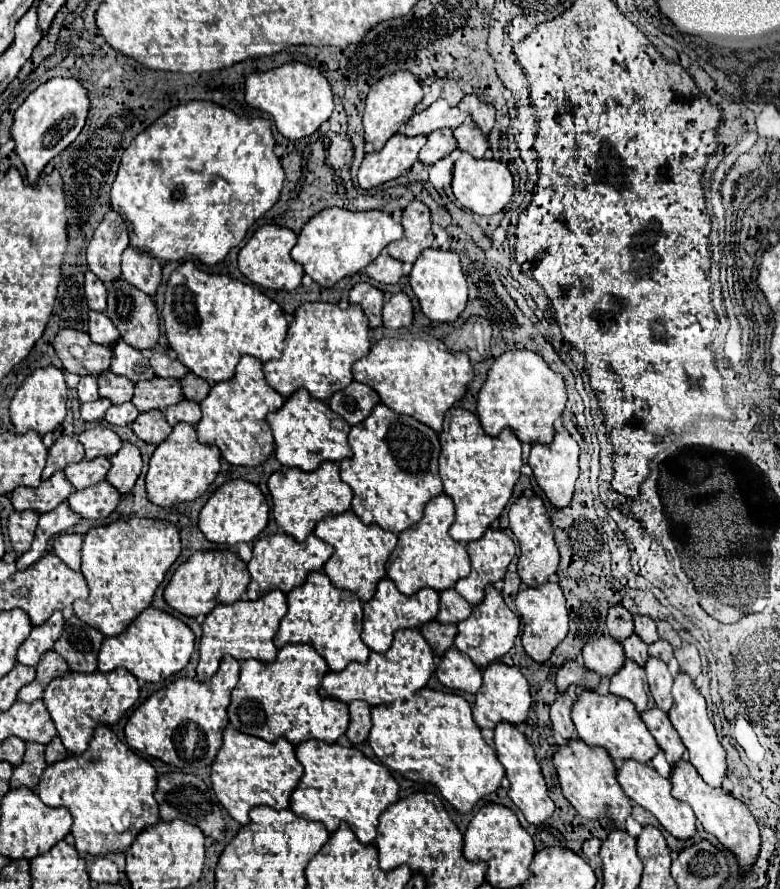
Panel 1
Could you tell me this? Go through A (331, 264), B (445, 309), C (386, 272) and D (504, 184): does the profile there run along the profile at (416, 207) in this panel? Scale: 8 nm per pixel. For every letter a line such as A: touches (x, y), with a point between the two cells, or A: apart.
A: touches (397, 239)
B: touches (420, 254)
C: touches (393, 257)
D: apart

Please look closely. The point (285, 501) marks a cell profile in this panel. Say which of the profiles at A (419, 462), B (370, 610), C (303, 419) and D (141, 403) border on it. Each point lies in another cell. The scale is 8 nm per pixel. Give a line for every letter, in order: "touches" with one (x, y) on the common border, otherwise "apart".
A: touches (345, 483)
B: apart
C: touches (312, 470)
D: apart

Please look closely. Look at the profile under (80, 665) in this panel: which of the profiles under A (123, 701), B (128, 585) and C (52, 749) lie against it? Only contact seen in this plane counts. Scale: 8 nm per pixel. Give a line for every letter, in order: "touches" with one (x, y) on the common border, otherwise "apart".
A: touches (82, 672)
B: touches (89, 625)
C: apart

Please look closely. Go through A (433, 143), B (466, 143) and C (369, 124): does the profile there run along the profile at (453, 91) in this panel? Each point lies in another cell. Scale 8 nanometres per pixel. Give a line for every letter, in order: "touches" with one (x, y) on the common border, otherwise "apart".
A: apart
B: apart
C: touches (419, 101)

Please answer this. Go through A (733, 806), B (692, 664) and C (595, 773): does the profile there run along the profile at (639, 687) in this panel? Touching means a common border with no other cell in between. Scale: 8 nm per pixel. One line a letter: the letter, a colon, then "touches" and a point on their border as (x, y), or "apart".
A: apart
B: apart
C: apart

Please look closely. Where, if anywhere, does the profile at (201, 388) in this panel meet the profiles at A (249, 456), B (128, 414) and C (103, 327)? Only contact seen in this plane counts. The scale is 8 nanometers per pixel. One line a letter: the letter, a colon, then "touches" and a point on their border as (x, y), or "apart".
A: touches (208, 393)
B: apart
C: apart

